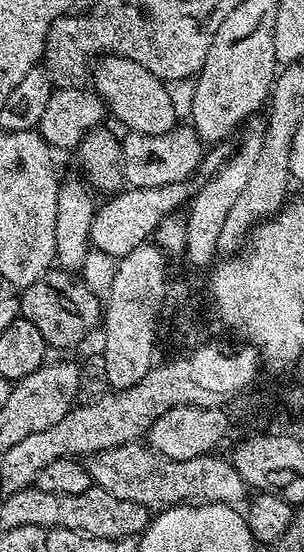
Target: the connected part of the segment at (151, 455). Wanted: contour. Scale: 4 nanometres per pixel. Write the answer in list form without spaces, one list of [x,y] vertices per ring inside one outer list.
[[[133,443],[91,454],[86,464],[95,488],[110,491],[118,499],[130,499],[130,503],[142,503],[149,511],[189,503],[239,506],[239,501],[249,496],[250,489],[227,456],[216,456],[175,461],[147,444]]]

